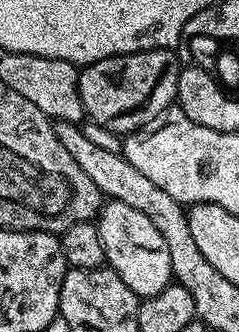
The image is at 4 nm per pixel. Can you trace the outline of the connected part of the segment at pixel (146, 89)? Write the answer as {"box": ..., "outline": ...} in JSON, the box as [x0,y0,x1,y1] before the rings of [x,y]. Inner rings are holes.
{"box":[79,48,173,120],"outline":[[[147,48],[126,56],[103,58],[94,64],[86,63],[79,74],[80,103],[97,120],[117,120],[135,111],[164,78],[173,60],[171,53],[169,48]]]}

